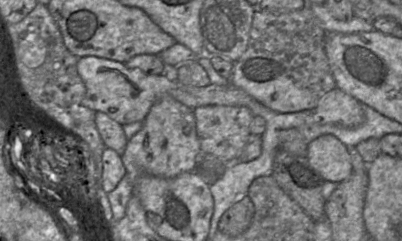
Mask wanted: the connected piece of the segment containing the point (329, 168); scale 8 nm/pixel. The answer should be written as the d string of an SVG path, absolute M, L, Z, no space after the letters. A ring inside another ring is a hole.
M331 134L314 139L308 145L307 158L324 181L339 184L353 173L350 148Z

